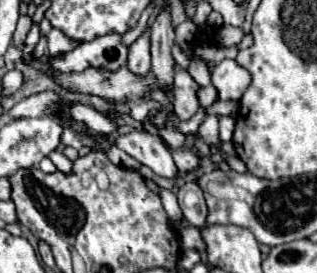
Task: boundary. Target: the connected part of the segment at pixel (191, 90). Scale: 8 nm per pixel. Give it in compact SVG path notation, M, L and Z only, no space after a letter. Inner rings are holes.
M177 71L173 91L175 91L173 93L175 95L175 99L173 99L175 115L179 121L185 121L199 109L199 99L197 99L199 85L195 83L195 79L187 71Z

